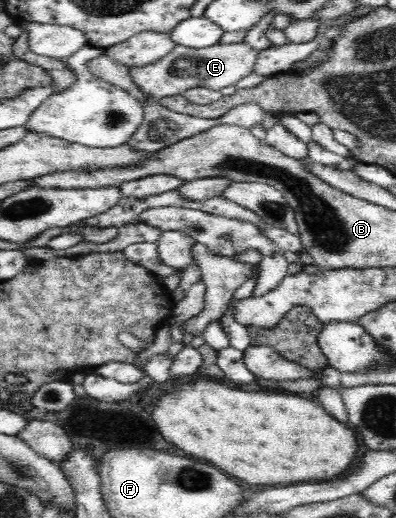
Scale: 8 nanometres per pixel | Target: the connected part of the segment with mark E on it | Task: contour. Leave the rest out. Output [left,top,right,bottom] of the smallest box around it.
[130,43,258,101]

